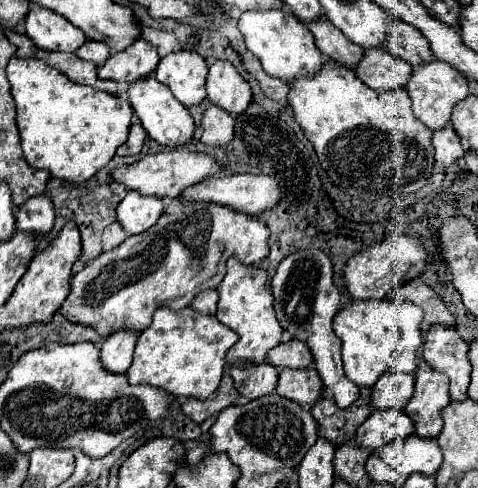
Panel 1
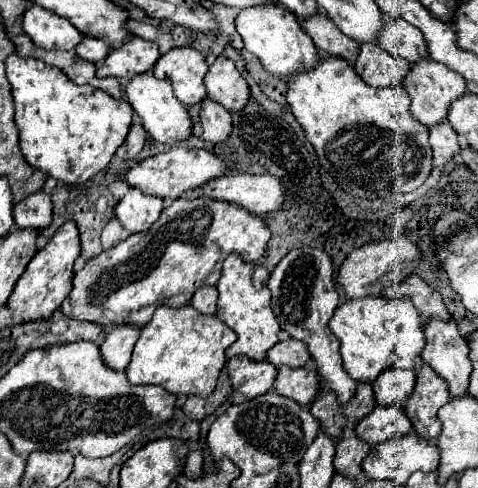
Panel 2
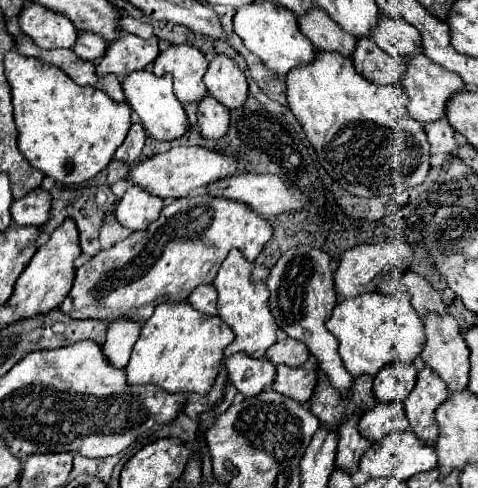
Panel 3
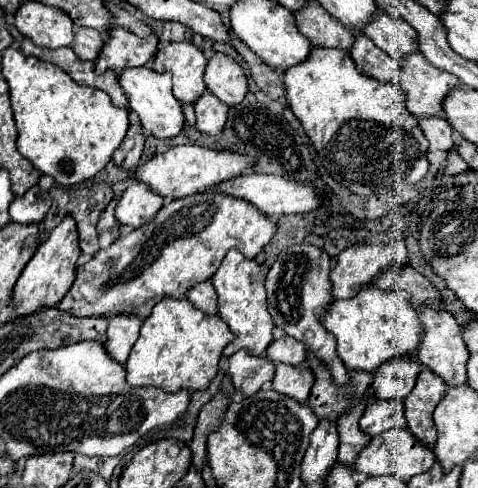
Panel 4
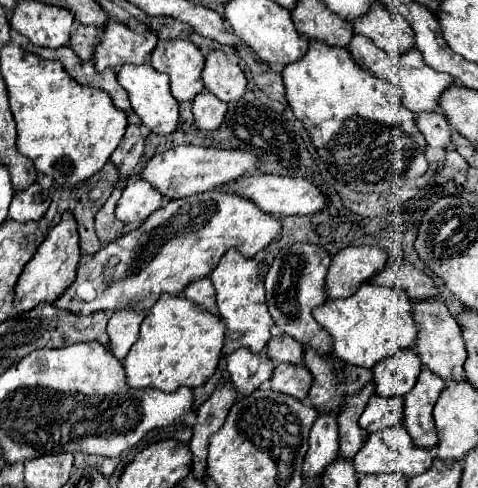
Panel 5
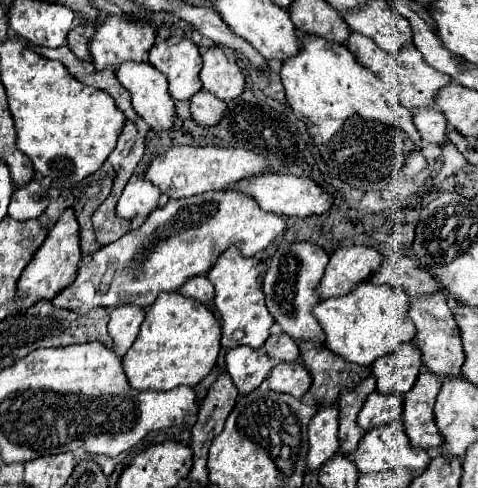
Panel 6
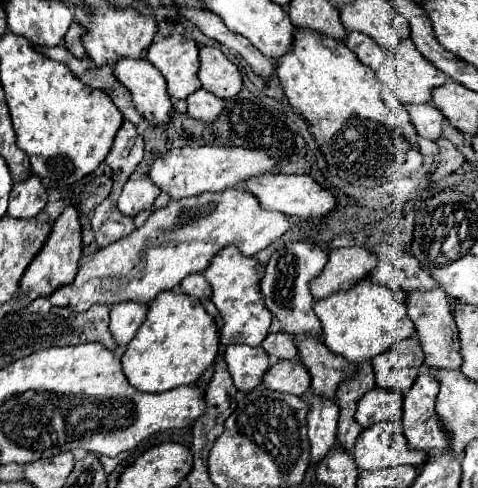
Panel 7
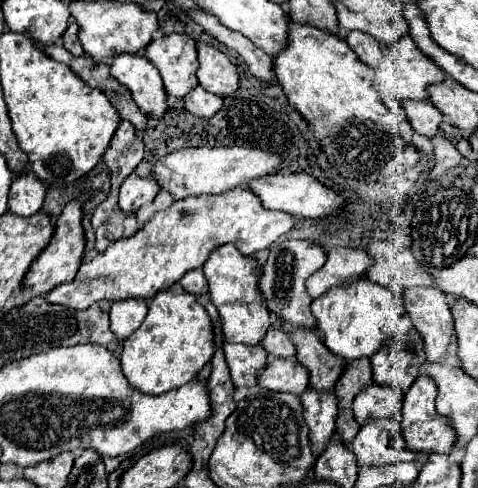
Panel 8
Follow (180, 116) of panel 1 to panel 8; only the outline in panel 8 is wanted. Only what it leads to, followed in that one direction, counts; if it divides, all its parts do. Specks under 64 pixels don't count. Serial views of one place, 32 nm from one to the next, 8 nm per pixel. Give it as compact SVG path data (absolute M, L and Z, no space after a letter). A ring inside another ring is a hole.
M116 56L110 66L110 74L124 84L136 102L136 106L152 120L164 118L166 90L158 68L144 56Z

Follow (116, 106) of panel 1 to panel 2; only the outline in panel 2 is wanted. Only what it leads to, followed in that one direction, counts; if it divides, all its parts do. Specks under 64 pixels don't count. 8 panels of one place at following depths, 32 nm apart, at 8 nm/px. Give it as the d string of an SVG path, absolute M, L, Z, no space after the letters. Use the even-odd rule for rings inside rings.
M18 54L8 56L6 60L6 76L12 86L12 96L16 104L16 126L20 130L20 148L24 158L32 168L44 170L48 176L66 182L66 184L82 184L108 166L118 146L126 140L132 106L126 100L116 100L108 96L104 90L96 90L92 86L78 86L70 82L58 68L46 66L34 58L20 58Z

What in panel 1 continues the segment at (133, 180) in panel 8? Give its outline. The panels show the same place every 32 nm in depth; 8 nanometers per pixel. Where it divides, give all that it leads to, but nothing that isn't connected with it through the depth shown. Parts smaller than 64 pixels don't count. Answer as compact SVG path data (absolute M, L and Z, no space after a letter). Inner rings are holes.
M128 192L118 206L118 222L128 234L146 232L162 216L162 200L156 196L144 196L140 192Z

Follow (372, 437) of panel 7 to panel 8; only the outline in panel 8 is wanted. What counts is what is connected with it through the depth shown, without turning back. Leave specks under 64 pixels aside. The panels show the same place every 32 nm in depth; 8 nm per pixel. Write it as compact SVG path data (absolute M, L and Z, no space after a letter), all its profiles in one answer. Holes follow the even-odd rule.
M372 420L364 424L352 442L358 466L390 466L416 462L418 452L406 448L400 426L394 420Z

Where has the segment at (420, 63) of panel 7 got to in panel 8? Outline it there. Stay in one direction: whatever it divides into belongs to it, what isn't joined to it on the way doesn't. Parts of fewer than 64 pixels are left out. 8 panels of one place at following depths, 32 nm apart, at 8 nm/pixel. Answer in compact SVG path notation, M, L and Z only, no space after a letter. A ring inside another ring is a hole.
M404 36L394 46L388 46L388 48L382 48L382 50L384 50L384 60L374 70L374 84L380 90L390 92L398 100L414 100L414 102L428 100L426 88L432 86L432 84L440 84L440 82L446 80L446 74L428 56L424 56L416 48L416 44L412 42L410 36Z

